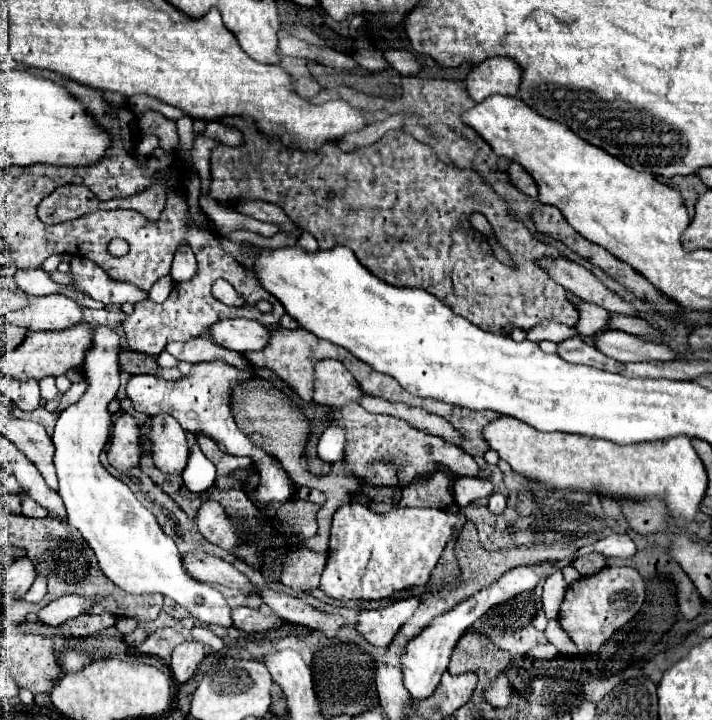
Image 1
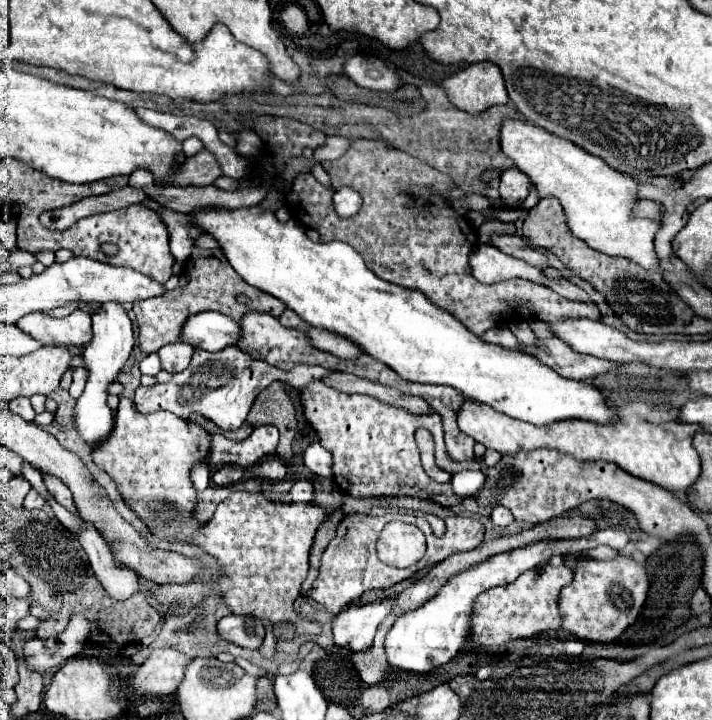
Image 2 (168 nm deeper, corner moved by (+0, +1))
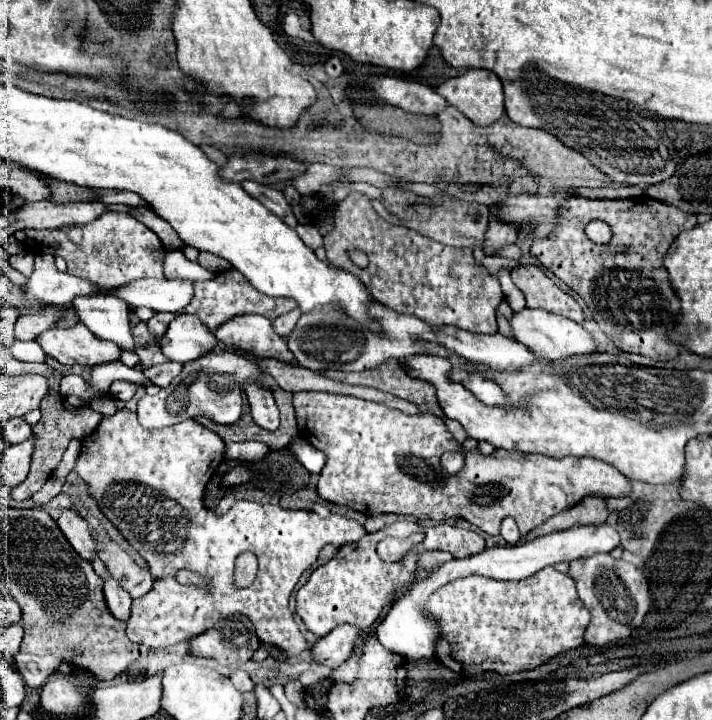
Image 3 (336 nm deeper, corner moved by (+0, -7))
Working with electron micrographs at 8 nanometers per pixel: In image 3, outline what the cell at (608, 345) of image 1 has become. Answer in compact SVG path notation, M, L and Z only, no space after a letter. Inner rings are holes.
M524 307L522 311L514 313L510 319L510 337L522 345L526 345L526 349L530 349L536 357L546 357L546 359L560 359L560 357L572 357L572 355L590 355L594 353L594 341L590 337L590 333L586 333L582 329L582 325L550 313L550 311L542 311L542 309L528 309Z

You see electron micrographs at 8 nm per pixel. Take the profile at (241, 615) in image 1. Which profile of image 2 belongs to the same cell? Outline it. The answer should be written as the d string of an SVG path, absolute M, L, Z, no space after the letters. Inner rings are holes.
M226 615L218 621L218 633L240 647L258 649L264 643L264 625L250 615Z

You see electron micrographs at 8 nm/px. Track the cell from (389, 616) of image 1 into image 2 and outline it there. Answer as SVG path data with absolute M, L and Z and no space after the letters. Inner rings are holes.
M394 599L344 609L334 619L334 643L352 651L368 651L372 647L378 625L392 613L392 609Z

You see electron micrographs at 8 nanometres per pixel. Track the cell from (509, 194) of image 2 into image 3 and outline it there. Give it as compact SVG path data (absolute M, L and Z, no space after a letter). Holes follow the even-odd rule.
M490 215L490 225L482 241L482 251L486 255L496 255L502 247L516 243L516 231L514 227L502 227L494 215Z

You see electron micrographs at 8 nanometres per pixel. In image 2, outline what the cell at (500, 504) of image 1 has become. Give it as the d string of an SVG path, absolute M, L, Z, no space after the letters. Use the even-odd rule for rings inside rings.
M494 505L490 519L492 519L496 525L500 525L500 527L506 527L506 525L510 525L510 523L514 521L510 509L506 509L506 507L502 507L502 505Z

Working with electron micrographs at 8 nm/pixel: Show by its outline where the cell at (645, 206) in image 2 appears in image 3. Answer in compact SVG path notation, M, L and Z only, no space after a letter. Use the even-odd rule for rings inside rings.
M640 195L634 199L620 199L620 201L618 199L592 201L584 197L572 197L566 211L562 211L562 227L558 227L558 231L552 231L544 239L536 239L530 253L586 301L586 305L594 315L594 321L620 351L640 353L654 361L670 361L676 359L676 343L668 339L668 333L672 331L676 315L680 311L680 301L670 287L668 271L662 265L662 257L668 251L670 243L678 237L678 233L692 227L696 227L696 215L684 213L678 207L666 203L658 203L648 195ZM594 219L606 221L610 225L612 229L610 243L596 245L586 237L584 227Z

